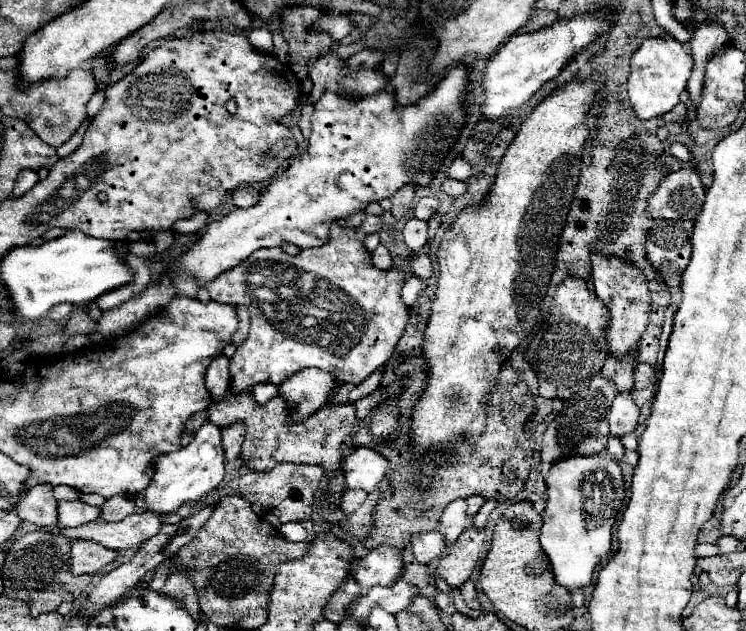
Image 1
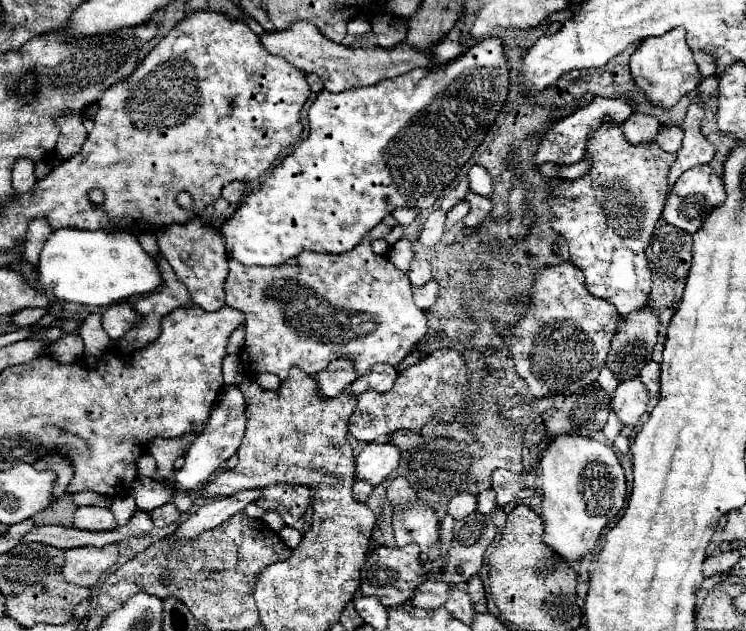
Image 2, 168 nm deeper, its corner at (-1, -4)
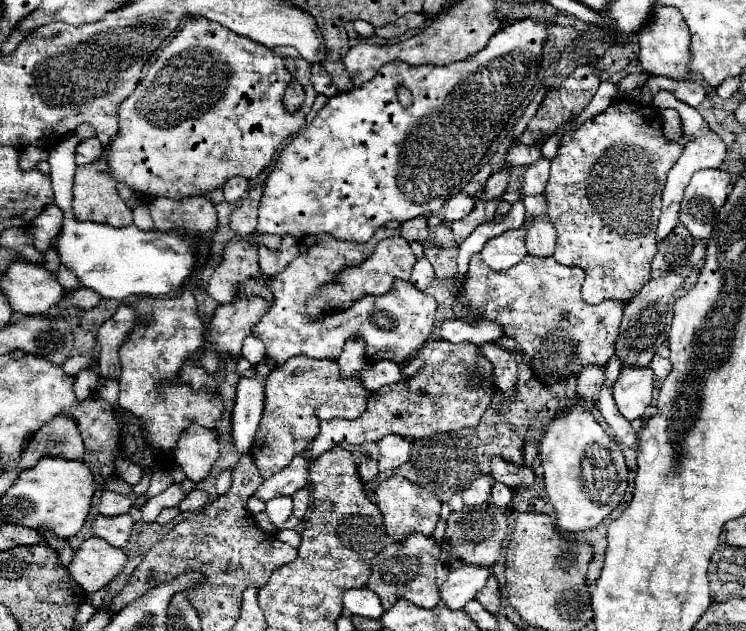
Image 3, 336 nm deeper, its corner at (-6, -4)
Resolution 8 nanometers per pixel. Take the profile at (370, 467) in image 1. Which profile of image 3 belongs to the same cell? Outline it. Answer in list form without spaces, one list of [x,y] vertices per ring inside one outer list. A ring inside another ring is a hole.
[[[386,436],[378,442],[380,446],[380,458],[378,458],[378,466],[380,466],[380,472],[386,472],[386,470],[394,470],[398,466],[402,466],[408,458],[410,458],[410,448],[412,448],[412,442],[402,438],[402,436]]]

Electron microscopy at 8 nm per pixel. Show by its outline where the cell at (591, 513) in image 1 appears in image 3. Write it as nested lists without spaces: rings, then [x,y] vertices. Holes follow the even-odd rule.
[[[574,404],[550,422],[540,442],[540,456],[544,488],[556,510],[560,530],[582,532],[594,528],[622,502],[628,488],[624,456],[610,434],[582,404]],[[582,462],[586,462],[586,470],[582,468]]]

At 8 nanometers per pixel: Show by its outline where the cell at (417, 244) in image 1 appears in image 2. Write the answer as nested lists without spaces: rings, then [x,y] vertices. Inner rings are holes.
[[[433,210],[429,214],[429,218],[425,220],[425,224],[423,224],[423,230],[419,234],[419,242],[423,246],[429,246],[429,248],[435,246],[441,240],[443,232],[445,232],[443,222],[445,222],[445,212],[443,210]]]

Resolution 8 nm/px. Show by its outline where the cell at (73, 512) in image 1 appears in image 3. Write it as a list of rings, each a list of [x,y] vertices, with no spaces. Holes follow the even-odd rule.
[[[130,514],[116,516],[116,518],[98,516],[92,526],[94,526],[94,534],[98,538],[104,538],[106,542],[110,542],[116,548],[126,548],[134,522],[132,522]]]

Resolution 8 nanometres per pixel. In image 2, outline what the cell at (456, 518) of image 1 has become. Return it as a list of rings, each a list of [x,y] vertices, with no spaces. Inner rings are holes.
[[[457,494],[455,498],[451,498],[447,514],[453,516],[453,520],[463,520],[475,510],[475,504],[477,500],[473,494]]]

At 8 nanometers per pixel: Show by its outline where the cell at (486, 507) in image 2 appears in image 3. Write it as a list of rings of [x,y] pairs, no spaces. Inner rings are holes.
[[[496,482],[494,488],[492,488],[492,498],[490,498],[490,502],[492,502],[494,506],[506,508],[506,506],[512,502],[512,496],[514,496],[514,490],[512,490],[512,488],[508,488],[506,484]]]

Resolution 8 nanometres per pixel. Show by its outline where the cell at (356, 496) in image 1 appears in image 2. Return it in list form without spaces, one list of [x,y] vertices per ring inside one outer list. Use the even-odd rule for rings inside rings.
[[[355,480],[355,484],[353,484],[353,498],[357,500],[357,502],[365,502],[367,498],[369,498],[369,494],[371,494],[371,484],[369,482],[365,482],[365,480]]]

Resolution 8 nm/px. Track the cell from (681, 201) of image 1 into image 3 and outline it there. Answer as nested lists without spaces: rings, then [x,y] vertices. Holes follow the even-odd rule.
[[[698,170],[684,192],[680,224],[688,228],[694,238],[710,238],[714,218],[724,206],[730,190],[730,174],[716,170]]]

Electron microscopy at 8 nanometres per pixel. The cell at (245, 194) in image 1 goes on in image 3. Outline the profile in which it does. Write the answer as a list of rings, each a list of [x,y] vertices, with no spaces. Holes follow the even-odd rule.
[[[242,176],[230,178],[230,180],[226,180],[226,184],[222,186],[222,190],[224,190],[224,200],[226,202],[236,202],[236,200],[240,200],[246,194],[248,180],[242,178]]]

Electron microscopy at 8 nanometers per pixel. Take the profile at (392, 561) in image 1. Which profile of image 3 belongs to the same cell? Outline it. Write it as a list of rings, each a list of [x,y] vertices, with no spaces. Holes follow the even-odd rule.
[[[412,534],[402,542],[394,542],[384,548],[372,560],[372,574],[368,578],[368,588],[380,596],[384,610],[392,608],[400,598],[406,598],[422,608],[434,608],[440,602],[440,592],[436,586],[436,562],[440,556],[440,544],[424,534]]]

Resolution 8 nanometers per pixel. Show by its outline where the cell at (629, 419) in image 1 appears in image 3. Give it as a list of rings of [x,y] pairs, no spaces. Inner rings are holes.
[[[622,368],[614,382],[614,400],[626,420],[642,418],[652,404],[652,370],[650,368]]]

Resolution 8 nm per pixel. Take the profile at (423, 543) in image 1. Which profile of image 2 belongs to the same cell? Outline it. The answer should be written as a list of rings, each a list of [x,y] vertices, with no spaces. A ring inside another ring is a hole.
[[[401,476],[387,486],[387,498],[395,508],[393,532],[397,546],[415,542],[421,554],[427,554],[439,542],[439,520],[435,512],[417,498],[415,490]]]

